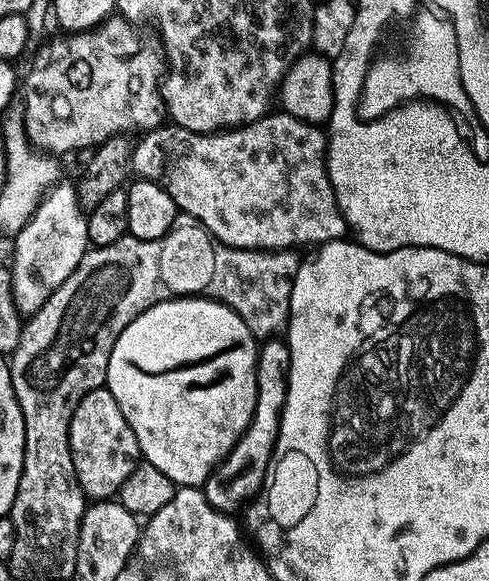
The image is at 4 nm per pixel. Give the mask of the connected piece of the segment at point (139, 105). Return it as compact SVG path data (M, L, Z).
M110 17L90 31L58 34L58 39L38 49L33 68L23 79L25 133L35 147L45 153L81 151L84 147L93 149L98 143L116 135L129 137L132 131L153 131L166 122L167 110L161 84L167 74L167 59L160 46L141 47L134 55L129 55L129 39L137 35L133 27L136 26L128 19Z

